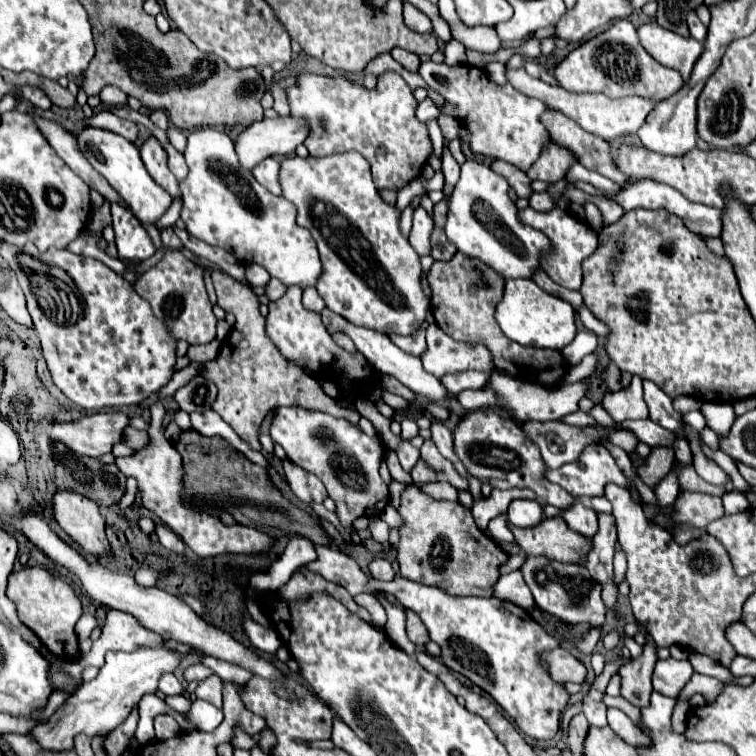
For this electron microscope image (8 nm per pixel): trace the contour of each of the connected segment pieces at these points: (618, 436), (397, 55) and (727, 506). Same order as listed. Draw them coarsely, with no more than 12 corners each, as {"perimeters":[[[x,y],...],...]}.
{"perimeters":[[[618,429],[608,435],[614,445],[628,453],[638,445],[636,433]],[[392,49],[392,55],[404,69],[410,73],[418,71],[418,55]],[[738,491],[724,493],[724,515],[750,507]]]}

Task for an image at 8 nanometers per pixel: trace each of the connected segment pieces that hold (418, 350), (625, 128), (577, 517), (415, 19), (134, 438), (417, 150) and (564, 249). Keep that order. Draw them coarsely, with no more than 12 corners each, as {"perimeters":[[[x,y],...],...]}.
{"perimeters":[[[422,323],[414,335],[390,335],[410,355],[426,353],[426,329]],[[506,69],[520,91],[612,143],[636,133],[656,101],[572,93]],[[582,505],[566,509],[562,517],[574,531],[594,537],[596,511]],[[416,7],[404,9],[404,23],[418,31],[428,33],[428,17]],[[126,427],[124,445],[140,451],[148,445],[146,431]],[[396,73],[374,89],[298,75],[312,157],[358,151],[400,191],[432,155]],[[566,209],[520,211],[522,223],[546,233],[554,253],[542,269],[579,291],[580,263],[598,247],[598,233]]]}

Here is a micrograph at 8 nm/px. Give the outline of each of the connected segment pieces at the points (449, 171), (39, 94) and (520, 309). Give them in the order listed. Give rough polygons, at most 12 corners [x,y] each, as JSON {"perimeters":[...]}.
{"perimeters":[[[442,151],[442,173],[446,177],[442,193],[449,201],[460,165],[448,151]],[[20,87],[34,107],[50,109],[48,95],[38,87]],[[532,279],[506,281],[496,321],[526,347],[562,349],[572,305]]]}

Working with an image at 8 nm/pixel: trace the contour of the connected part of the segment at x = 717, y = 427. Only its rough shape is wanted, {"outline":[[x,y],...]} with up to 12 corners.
{"outline":[[702,403],[706,425],[726,435],[734,409],[728,403]]}

